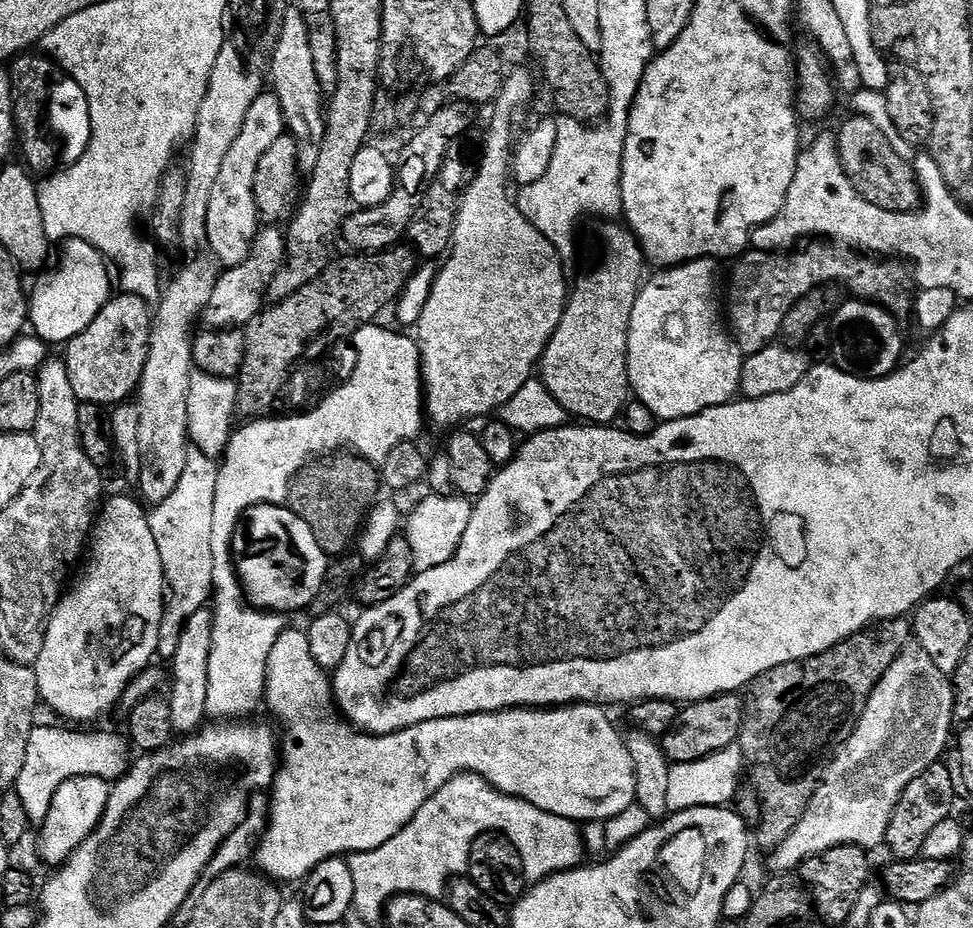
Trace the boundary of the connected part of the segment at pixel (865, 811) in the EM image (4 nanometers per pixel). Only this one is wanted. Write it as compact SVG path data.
M915 642L909 643L904 653L894 662L894 666L890 666L890 670L886 670L886 674L878 682L874 694L870 694L870 702L866 706L858 726L852 731L852 736L840 747L840 751L832 757L832 762L824 772L824 779L820 781L818 790L814 794L806 814L802 814L796 829L771 853L773 868L771 871L776 874L791 873L793 870L799 869L800 865L806 863L810 858L814 858L834 846L842 846L843 844L856 844L859 848L865 850L873 850L872 848L878 846L880 848L885 843L887 827L890 826L891 816L894 814L895 807L898 806L899 799L902 798L903 791L906 790L910 782L914 781L914 778L918 777L918 774L925 772L931 764L937 763L943 757L940 755L943 754L944 747L947 746L948 739L952 736L952 731L954 731L954 725L952 722L951 679L942 670L938 670L938 666L934 666L934 661L930 658L930 654L926 654L926 650L920 648L919 644Z

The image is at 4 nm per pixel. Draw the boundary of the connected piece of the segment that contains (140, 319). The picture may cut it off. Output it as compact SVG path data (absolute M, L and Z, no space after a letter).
M117 293L93 322L65 345L67 377L76 399L85 404L118 406L139 389L146 358L149 356L149 330L152 312L144 299Z

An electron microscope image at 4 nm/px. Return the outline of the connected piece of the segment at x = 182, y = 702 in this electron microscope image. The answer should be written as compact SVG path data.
M205 606L190 614L190 618L184 623L184 629L178 638L178 650L174 650L170 661L172 693L167 693L166 699L170 706L170 718L177 733L195 732L205 723L208 716L206 698L210 690L210 646L213 642L214 618L211 607Z

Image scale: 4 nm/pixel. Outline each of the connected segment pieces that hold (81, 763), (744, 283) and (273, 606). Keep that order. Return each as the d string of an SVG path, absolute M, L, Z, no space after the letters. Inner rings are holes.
M33 727L30 734L30 746L26 746L26 766L22 766L22 774L16 780L14 791L22 798L22 806L26 806L29 825L39 826L50 810L51 800L55 792L68 779L75 776L100 776L107 782L115 782L128 771L130 759L128 750L130 744L123 735L115 736L112 732L71 732L68 728L40 728Z
M820 238L795 250L749 250L732 266L728 296L726 292L726 320L745 356L758 354L758 350L771 345L775 341L772 339L780 336L780 327L788 311L803 296L821 286L839 285L853 297L881 304L897 318L904 318L914 308L914 276L907 263L896 258L865 254L855 248L825 242Z
M256 504L245 512L232 536L232 559L252 607L277 614L303 613L310 602L314 602L318 590L322 590L322 578L326 578L330 563L328 553L322 550L318 538L314 538L314 530L310 530L302 518L294 515L291 508L278 504Z

